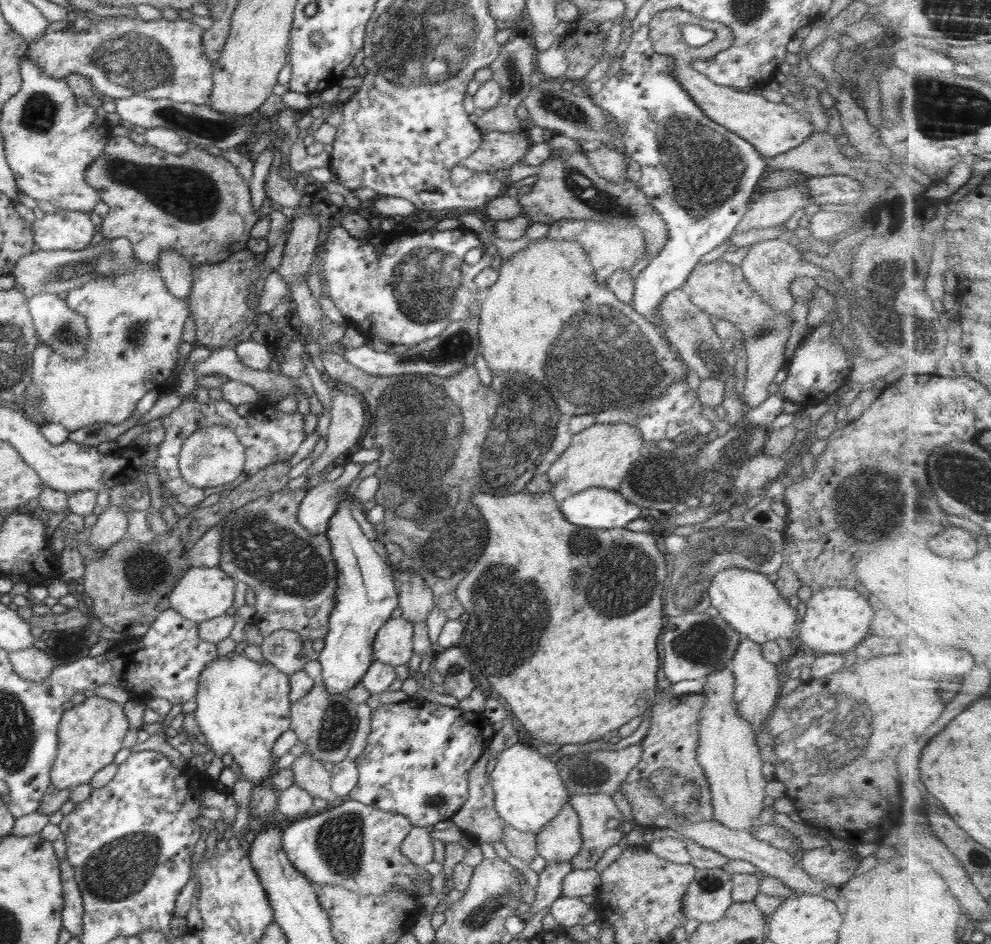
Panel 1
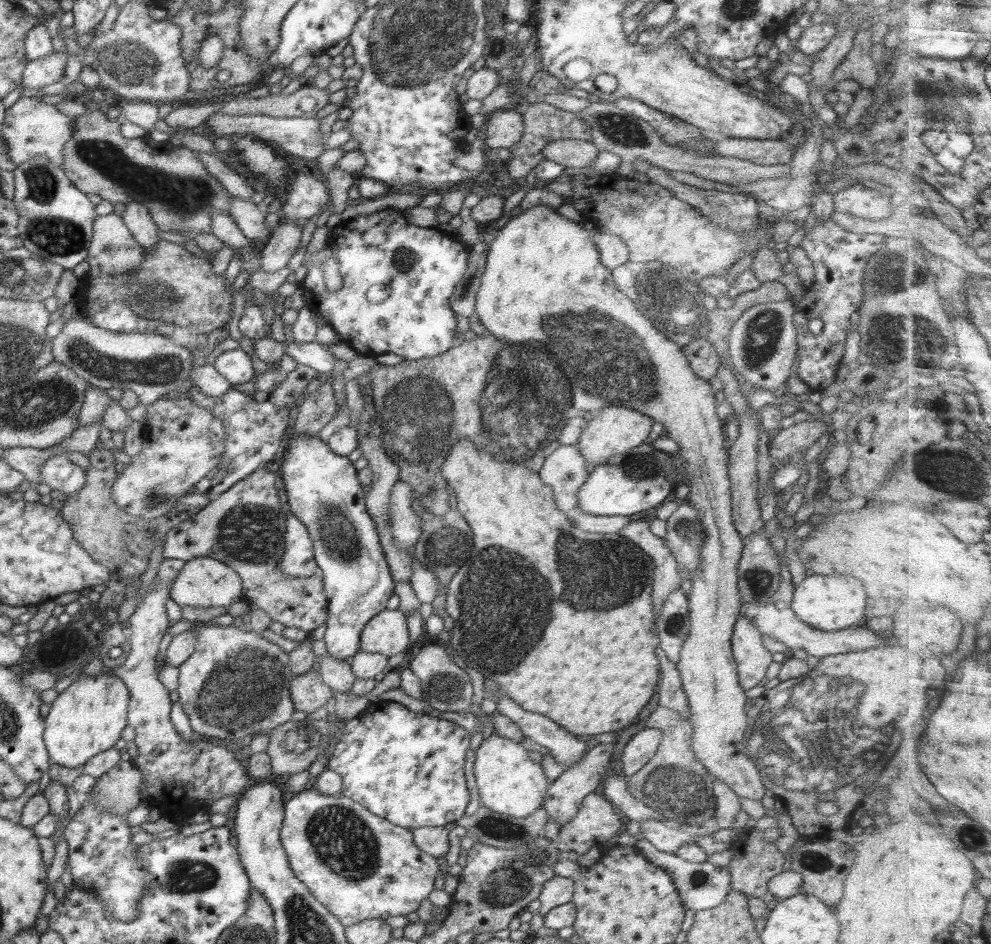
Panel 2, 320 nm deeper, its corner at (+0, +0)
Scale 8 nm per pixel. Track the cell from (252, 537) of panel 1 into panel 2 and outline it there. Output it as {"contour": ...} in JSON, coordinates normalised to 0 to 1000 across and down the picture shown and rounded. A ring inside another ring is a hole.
{"contour":[[[270,493],[241,508],[206,538],[198,540],[190,551],[173,559],[168,567],[164,589],[165,592],[179,592],[186,595],[200,590],[222,593],[232,603],[236,603],[244,613],[245,636],[252,637],[271,649],[276,659],[312,669],[329,659],[332,635],[329,633],[324,607],[311,612],[299,612],[285,606],[281,601],[287,589],[287,569],[292,546],[285,541],[281,519],[276,516],[279,506],[281,501],[277,495]]]}

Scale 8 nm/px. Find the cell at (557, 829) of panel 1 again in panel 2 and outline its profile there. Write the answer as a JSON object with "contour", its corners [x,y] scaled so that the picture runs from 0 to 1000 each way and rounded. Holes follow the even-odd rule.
{"contour":[[[603,786],[595,790],[593,799],[583,807],[583,809],[569,816],[561,827],[554,833],[547,856],[551,857],[553,869],[559,869],[564,874],[575,872],[582,864],[583,857],[586,856],[589,845],[593,841],[599,840],[601,835],[607,829],[609,822],[614,820],[616,814],[616,802],[618,801],[618,792],[621,787]]]}

